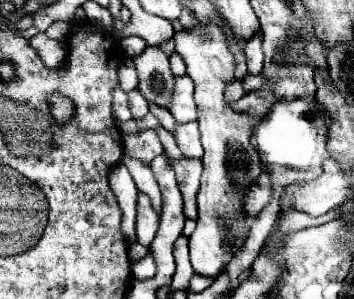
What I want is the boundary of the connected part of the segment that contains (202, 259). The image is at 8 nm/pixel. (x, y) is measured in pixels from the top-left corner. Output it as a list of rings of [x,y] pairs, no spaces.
[[[196,23],[196,27],[192,29],[178,31],[174,43],[176,53],[182,55],[186,63],[186,75],[192,77],[196,85],[194,99],[198,105],[198,123],[204,147],[204,173],[198,191],[198,225],[196,231],[190,235],[190,263],[196,273],[214,277],[226,267],[228,259],[226,249],[222,247],[220,217],[240,213],[242,191],[262,173],[262,165],[256,157],[256,151],[250,145],[252,129],[260,119],[232,111],[228,107],[228,101],[224,99],[224,89],[228,81],[234,81],[234,57],[228,51],[226,35],[220,27],[212,23]]]

